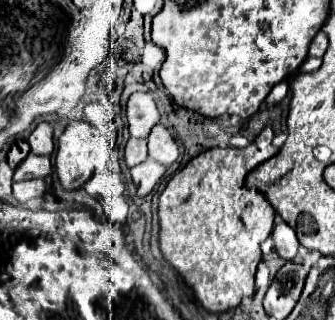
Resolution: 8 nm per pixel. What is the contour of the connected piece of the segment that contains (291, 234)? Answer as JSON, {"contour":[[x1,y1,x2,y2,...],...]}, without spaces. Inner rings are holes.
{"contour":[[288,223,276,225,274,231,272,231,272,239,274,239,274,243,276,243,276,245,274,245,274,247,276,247,276,253,278,253,282,259,290,261,290,259,296,257,298,247,300,247,300,241,298,241,298,237,296,237,296,231,294,231]]}

